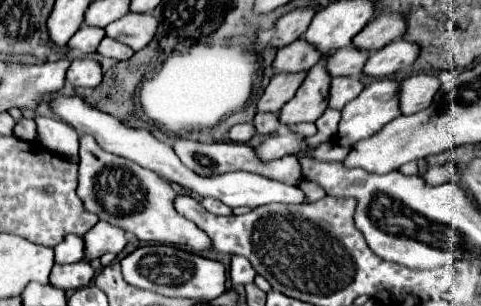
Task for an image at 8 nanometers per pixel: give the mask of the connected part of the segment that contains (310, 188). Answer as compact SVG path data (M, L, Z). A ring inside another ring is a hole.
M303 179L303 181L299 183L299 187L303 189L307 201L319 201L319 199L325 197L323 187L317 187L317 183L311 183L311 181L305 181L305 179Z

